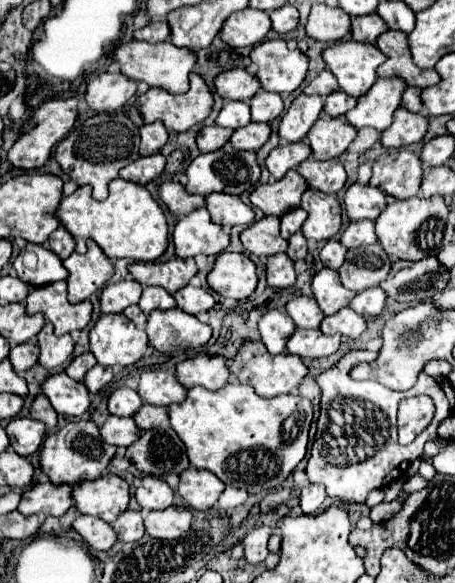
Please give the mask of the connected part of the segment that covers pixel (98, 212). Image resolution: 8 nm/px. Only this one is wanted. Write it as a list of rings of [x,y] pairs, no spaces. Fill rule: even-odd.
[[[115,178],[109,184],[109,198],[103,202],[93,200],[91,188],[81,186],[71,196],[61,200],[57,210],[61,224],[75,236],[77,252],[83,248],[87,238],[95,240],[101,250],[113,258],[131,258],[137,262],[153,262],[157,260],[169,246],[169,228],[167,218],[159,202],[149,194],[145,186],[125,182],[123,178]]]

